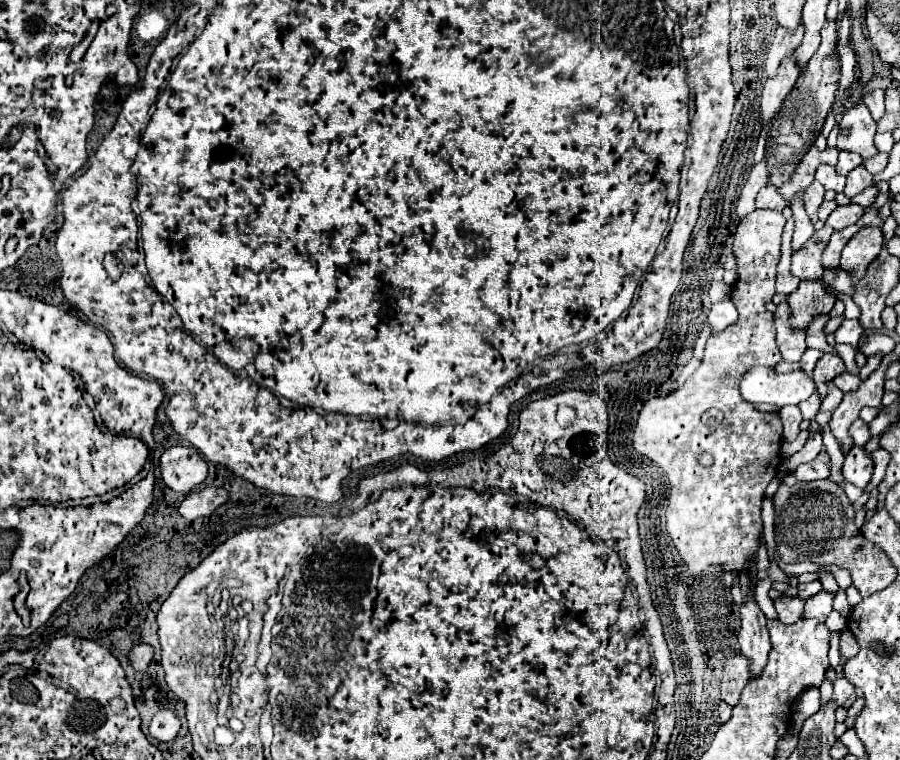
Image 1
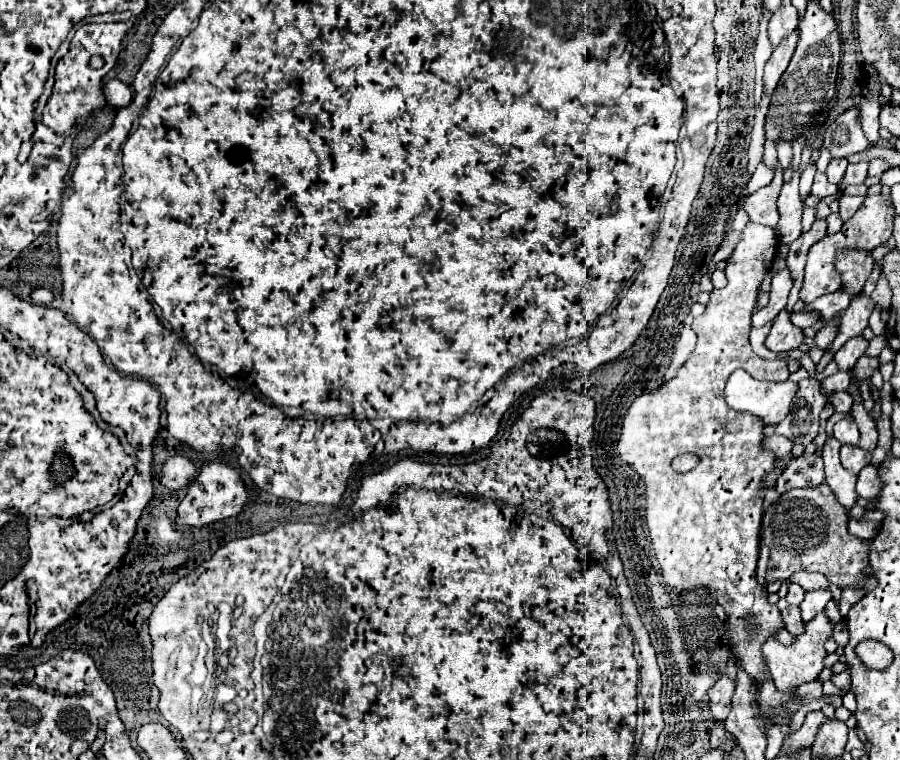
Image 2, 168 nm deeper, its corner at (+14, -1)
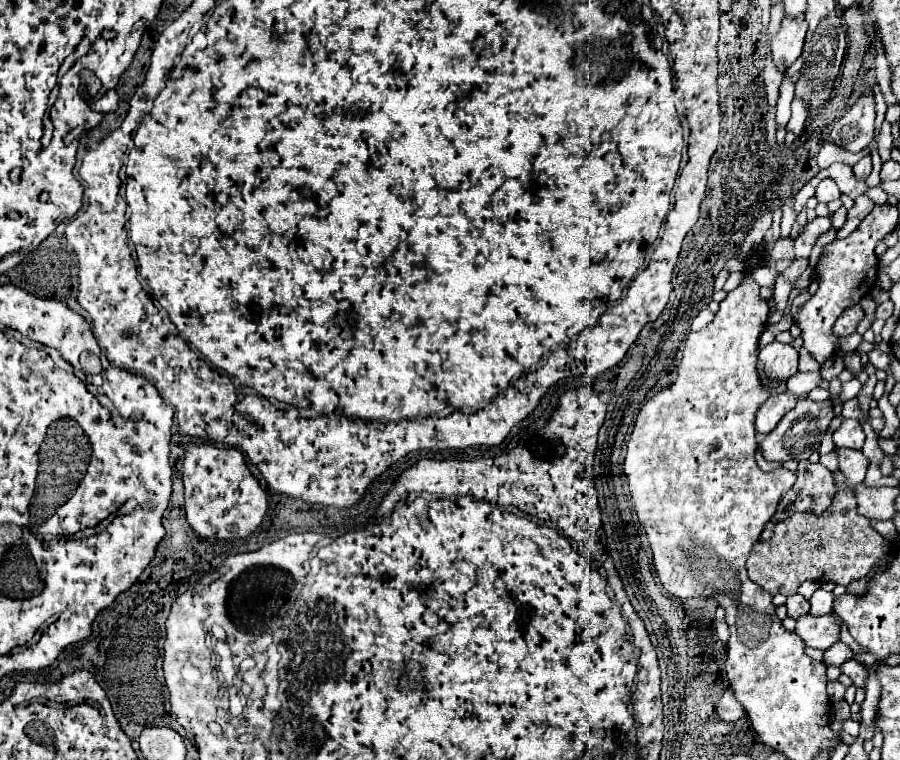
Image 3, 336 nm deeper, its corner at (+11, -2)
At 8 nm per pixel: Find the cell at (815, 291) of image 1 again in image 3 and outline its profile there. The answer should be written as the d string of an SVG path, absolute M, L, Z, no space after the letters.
M773 341L759 351L759 361L769 381L787 381L797 373L797 351L791 345Z

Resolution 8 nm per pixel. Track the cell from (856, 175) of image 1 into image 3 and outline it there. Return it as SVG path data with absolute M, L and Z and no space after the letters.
M865 155L857 165L853 165L853 173L855 173L855 177L859 179L859 181L865 181L867 177L869 177L869 173L871 173L871 155Z

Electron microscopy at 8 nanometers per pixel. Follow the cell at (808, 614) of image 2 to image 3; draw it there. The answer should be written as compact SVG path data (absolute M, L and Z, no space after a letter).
M817 589L813 593L813 597L809 599L809 603L811 603L809 613L811 615L827 615L827 613L831 613L833 611L833 599L835 599L833 593L829 593L825 589Z

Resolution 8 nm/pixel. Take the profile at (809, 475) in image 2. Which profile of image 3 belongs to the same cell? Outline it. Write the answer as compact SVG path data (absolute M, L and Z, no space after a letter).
M799 461L795 485L781 497L775 523L785 521L791 513L825 513L837 493L833 475L821 465L811 461Z

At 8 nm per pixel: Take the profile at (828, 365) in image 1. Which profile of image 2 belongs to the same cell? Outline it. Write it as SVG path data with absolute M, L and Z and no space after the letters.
M804 378L798 386L800 390L792 400L792 408L776 426L776 434L784 434L796 442L804 440L804 444L808 444L818 434L818 420L826 404L826 396L822 394L822 382L818 378Z

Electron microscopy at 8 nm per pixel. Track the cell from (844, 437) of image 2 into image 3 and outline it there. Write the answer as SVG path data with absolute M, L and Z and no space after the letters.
M845 419L843 425L833 433L833 441L837 447L861 449L865 443L865 433L861 423L857 419Z

